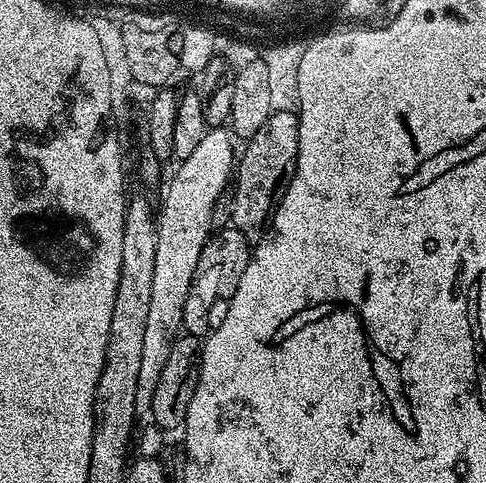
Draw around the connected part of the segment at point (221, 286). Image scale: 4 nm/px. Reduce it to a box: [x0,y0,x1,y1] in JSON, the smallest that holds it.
[182,226,251,338]

